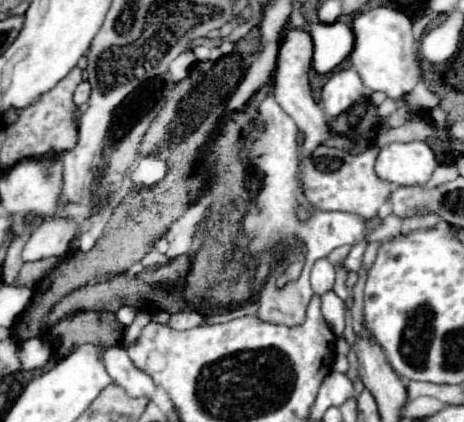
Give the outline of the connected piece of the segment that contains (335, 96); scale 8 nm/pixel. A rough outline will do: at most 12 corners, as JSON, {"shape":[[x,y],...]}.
{"shape":[[354,69],[336,71],[322,89],[326,121],[366,97]]}

